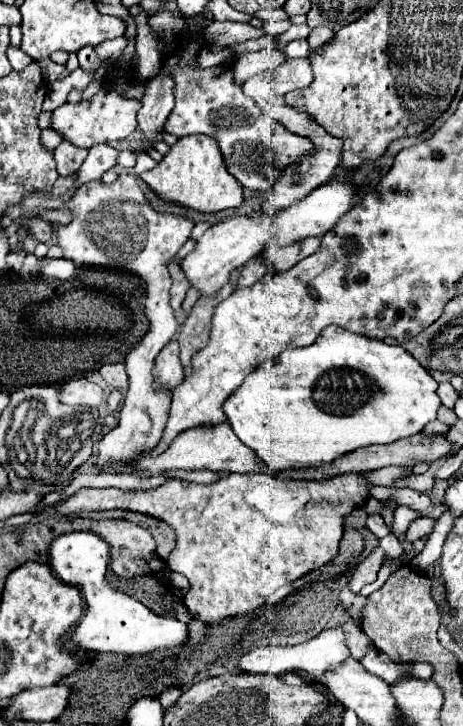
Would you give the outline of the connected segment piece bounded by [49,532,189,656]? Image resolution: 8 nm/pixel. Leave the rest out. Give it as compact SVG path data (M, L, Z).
M69 532L55 538L51 544L51 568L57 578L77 584L83 588L87 600L87 610L71 634L65 636L65 648L71 652L115 652L115 654L149 654L163 648L183 646L189 640L189 624L177 618L163 618L143 606L139 600L117 592L105 580L105 570L109 564L107 542L91 532Z

